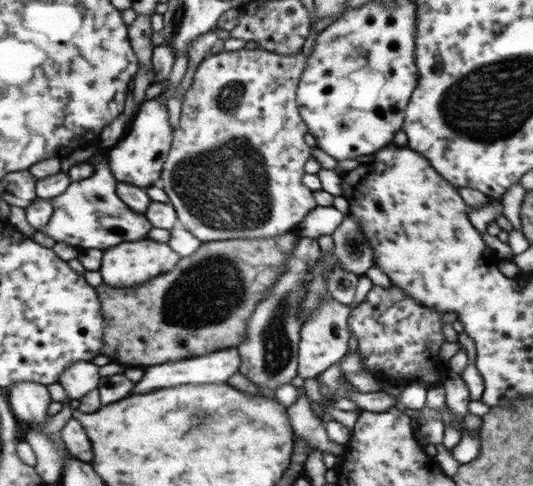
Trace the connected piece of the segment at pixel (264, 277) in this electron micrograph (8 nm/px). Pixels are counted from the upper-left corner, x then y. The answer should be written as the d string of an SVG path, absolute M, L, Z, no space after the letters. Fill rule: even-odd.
M288 232L284 235L260 237L258 239L228 239L201 243L198 250L183 257L178 266L166 274L133 288L113 288L108 282L99 287L103 301L104 315L107 316L107 344L102 354L111 357L113 362L126 367L151 367L170 360L194 358L196 354L216 352L220 348L238 346L246 338L248 320L255 312L254 306L263 302L275 286L276 280L284 275L287 260L299 242L298 234Z

